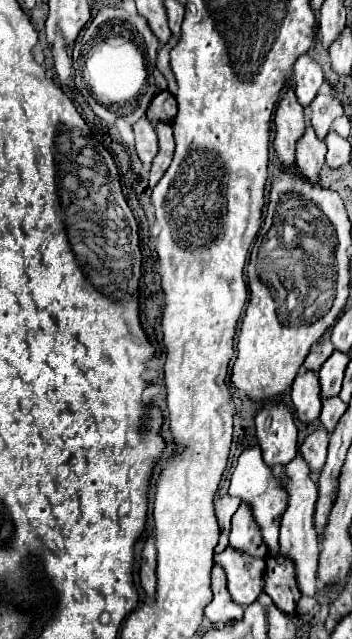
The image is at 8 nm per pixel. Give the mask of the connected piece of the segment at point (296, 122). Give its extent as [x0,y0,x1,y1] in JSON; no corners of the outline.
[274,87,306,167]

